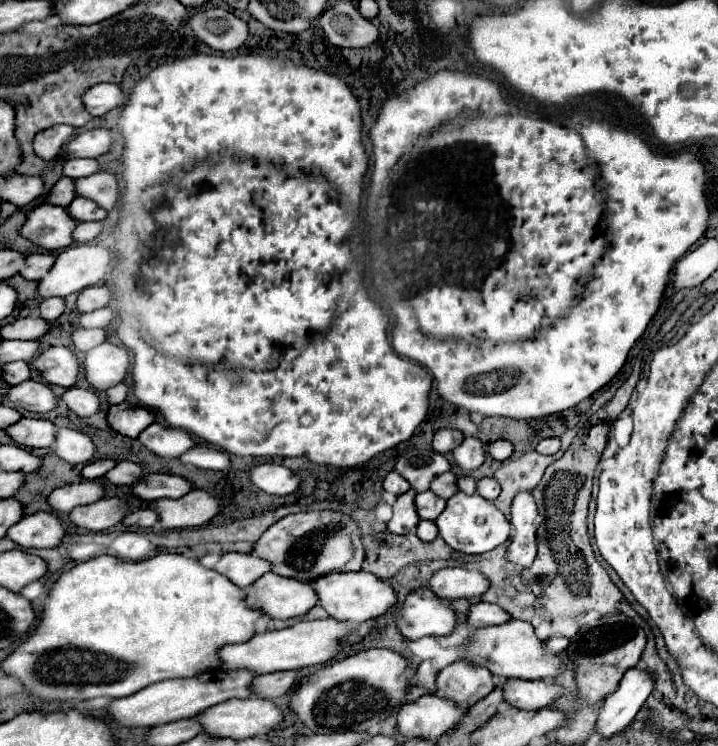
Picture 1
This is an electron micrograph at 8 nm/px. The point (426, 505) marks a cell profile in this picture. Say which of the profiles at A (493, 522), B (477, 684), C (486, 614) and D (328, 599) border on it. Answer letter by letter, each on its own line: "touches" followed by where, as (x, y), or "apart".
A: touches (442, 511)
B: apart
C: apart
D: apart

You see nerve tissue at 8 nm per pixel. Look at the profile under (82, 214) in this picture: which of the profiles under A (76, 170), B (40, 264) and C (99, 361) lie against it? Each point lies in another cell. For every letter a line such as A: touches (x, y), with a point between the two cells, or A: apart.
A: apart
B: apart
C: apart

